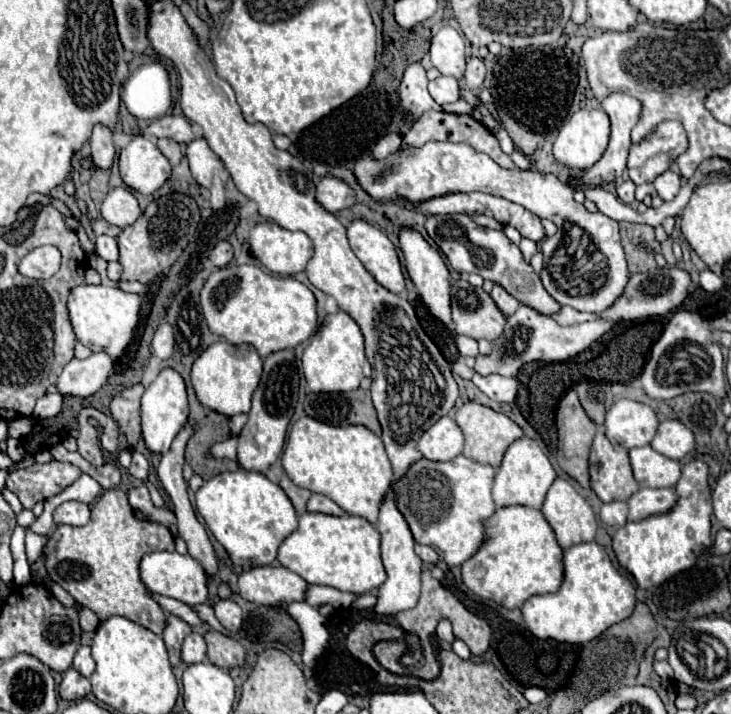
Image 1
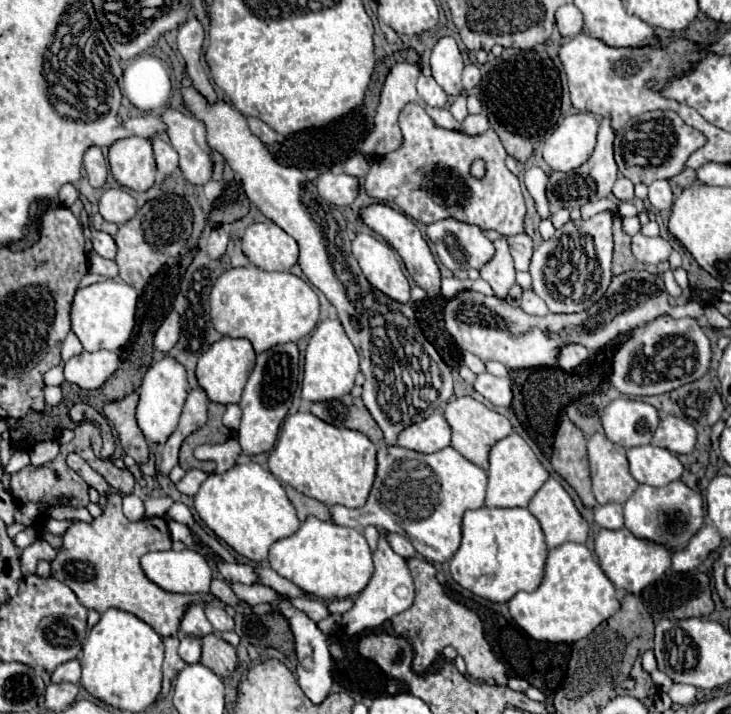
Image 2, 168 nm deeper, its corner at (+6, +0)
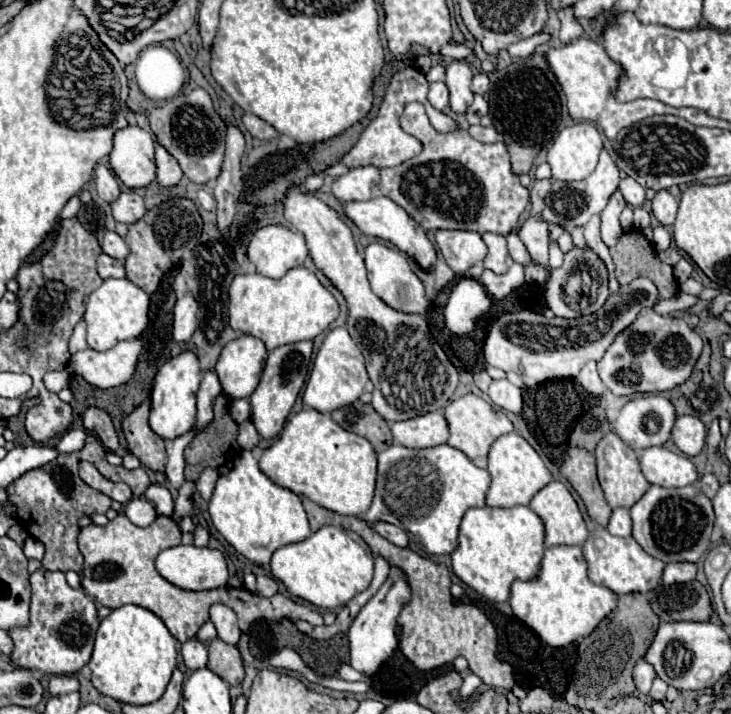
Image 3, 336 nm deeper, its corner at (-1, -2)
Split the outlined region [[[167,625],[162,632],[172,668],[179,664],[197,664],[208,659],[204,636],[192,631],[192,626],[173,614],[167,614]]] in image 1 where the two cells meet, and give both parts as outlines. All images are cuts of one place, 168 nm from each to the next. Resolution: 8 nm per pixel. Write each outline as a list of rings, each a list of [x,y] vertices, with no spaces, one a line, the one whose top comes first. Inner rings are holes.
[[[167,614],[167,625],[162,632],[172,668],[176,668],[182,663],[181,650],[185,638],[192,631],[192,626],[180,620],[179,617],[173,614]]]
[[[191,631],[182,644],[181,659],[186,665],[197,664],[208,659],[204,636]]]

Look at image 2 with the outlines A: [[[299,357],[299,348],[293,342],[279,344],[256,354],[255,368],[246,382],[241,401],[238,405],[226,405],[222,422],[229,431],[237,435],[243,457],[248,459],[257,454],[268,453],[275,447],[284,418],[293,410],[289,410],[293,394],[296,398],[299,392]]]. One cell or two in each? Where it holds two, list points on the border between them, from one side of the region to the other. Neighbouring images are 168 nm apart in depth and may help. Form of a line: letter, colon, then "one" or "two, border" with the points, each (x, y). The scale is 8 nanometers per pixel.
A: two, border (238, 404), (241, 410), (241, 417), (235, 433)

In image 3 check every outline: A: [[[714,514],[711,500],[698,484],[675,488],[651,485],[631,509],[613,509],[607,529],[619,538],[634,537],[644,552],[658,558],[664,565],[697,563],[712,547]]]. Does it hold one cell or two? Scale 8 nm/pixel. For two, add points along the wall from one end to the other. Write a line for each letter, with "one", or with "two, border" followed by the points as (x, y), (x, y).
A: two, border (630, 509), (631, 523), (632, 536)

